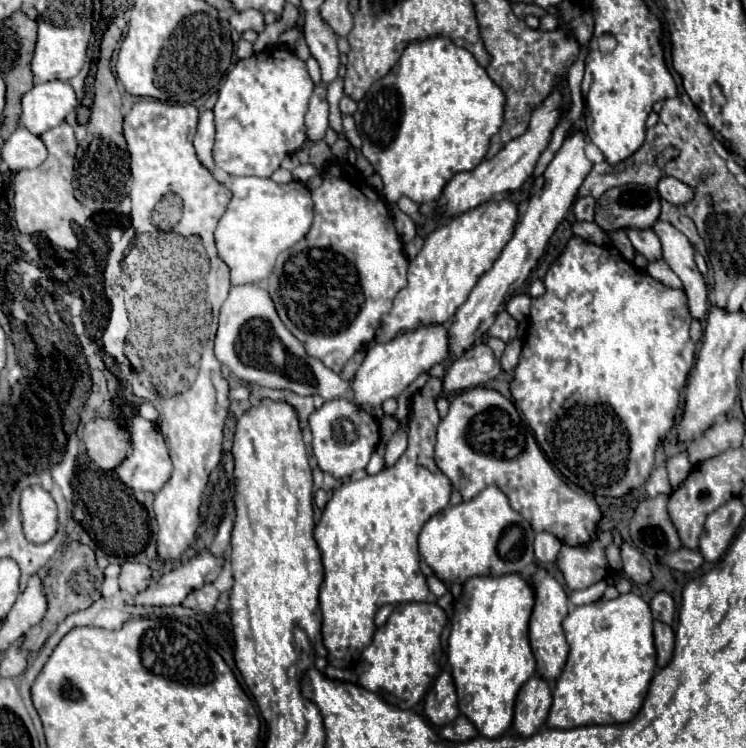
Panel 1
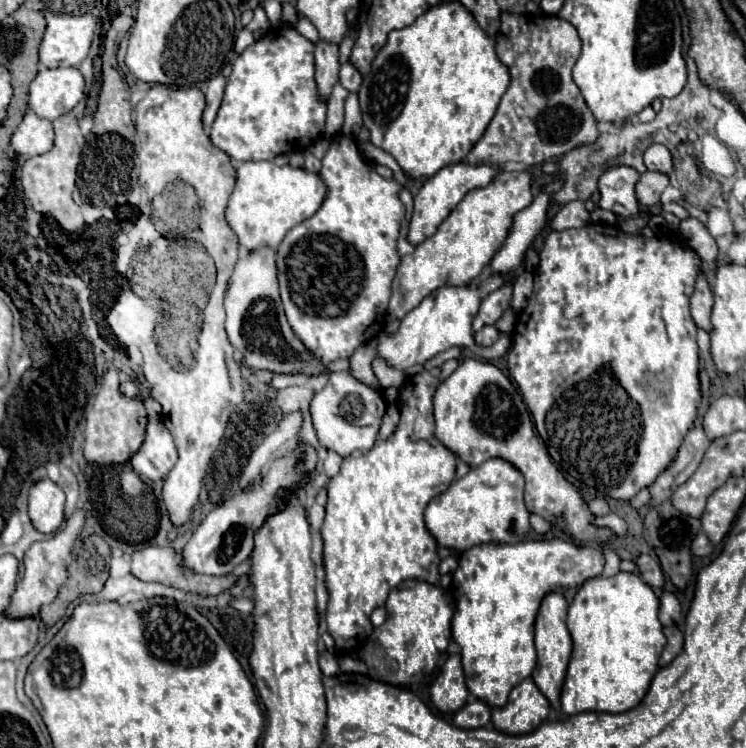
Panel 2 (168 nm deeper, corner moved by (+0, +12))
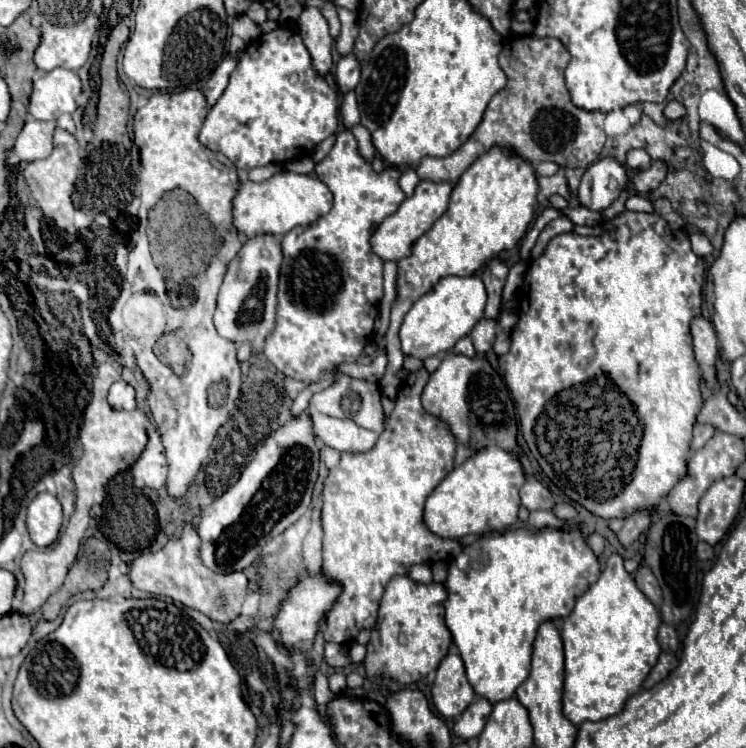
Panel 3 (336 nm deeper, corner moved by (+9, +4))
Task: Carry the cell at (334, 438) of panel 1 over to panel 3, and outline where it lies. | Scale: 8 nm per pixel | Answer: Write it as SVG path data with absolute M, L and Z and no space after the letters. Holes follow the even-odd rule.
M338 372L338 380L330 388L312 396L308 414L312 416L316 438L340 452L368 452L380 438L378 432L368 428L380 428L380 432L384 432L384 426L386 426L378 384L350 378L342 372Z

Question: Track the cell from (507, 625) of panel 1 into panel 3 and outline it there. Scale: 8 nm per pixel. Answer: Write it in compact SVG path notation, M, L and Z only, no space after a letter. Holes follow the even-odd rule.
M516 528L466 546L462 554L450 562L446 580L448 598L444 602L444 610L446 626L450 628L452 638L460 650L466 676L476 694L488 698L492 704L512 698L514 690L528 678L538 626L546 620L570 616L576 604L576 594L580 598L590 588L590 582L598 580L598 576L598 556L592 552L578 528L540 528L536 532L528 528Z

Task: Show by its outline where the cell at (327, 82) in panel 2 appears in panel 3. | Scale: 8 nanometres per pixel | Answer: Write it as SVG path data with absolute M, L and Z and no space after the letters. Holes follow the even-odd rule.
M304 6L298 18L298 32L304 38L304 44L312 56L314 68L320 74L326 74L332 68L332 36L328 34L328 22L322 16L320 8Z

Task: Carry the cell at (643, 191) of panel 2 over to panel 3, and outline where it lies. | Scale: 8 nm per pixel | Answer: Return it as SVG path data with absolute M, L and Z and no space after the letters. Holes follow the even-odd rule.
M654 160L652 166L644 172L638 172L632 182L634 182L638 192L648 194L660 186L660 182L666 178L666 172L668 172L668 164L662 160Z

